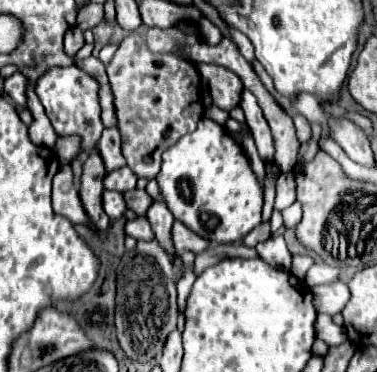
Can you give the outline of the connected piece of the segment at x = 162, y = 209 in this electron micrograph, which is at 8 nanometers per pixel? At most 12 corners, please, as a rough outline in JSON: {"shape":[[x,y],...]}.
{"shape":[[162,200],[150,206],[150,220],[156,240],[168,254],[172,248],[174,218]]}

